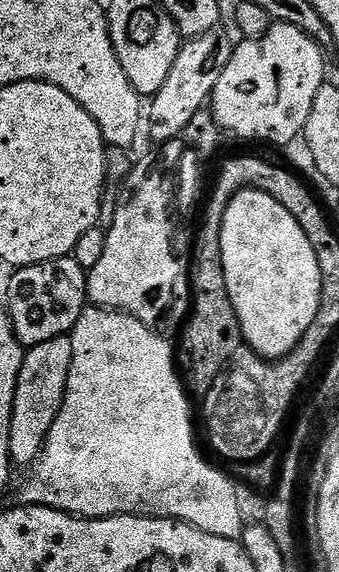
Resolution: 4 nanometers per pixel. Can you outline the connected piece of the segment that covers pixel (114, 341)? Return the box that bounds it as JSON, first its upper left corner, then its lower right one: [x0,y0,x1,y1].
[23,305,246,539]

